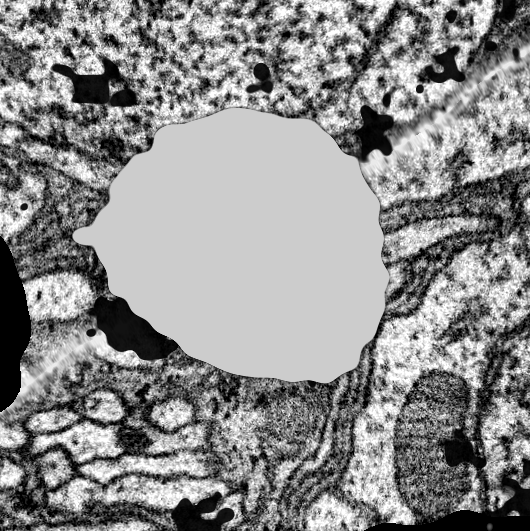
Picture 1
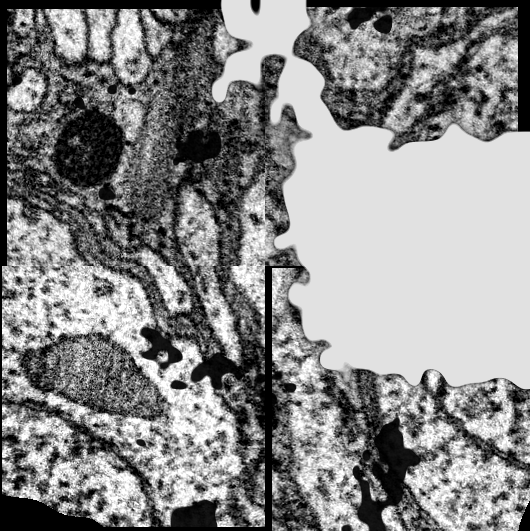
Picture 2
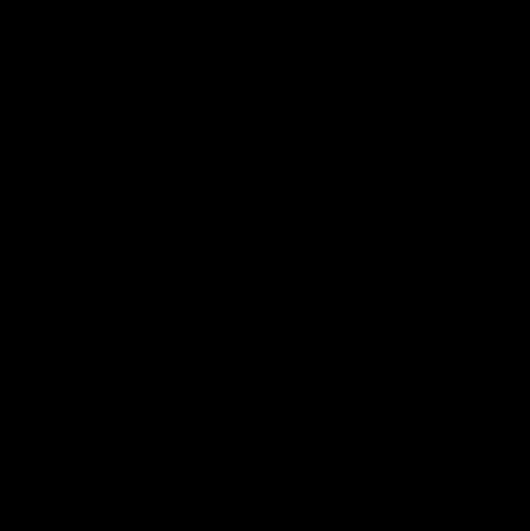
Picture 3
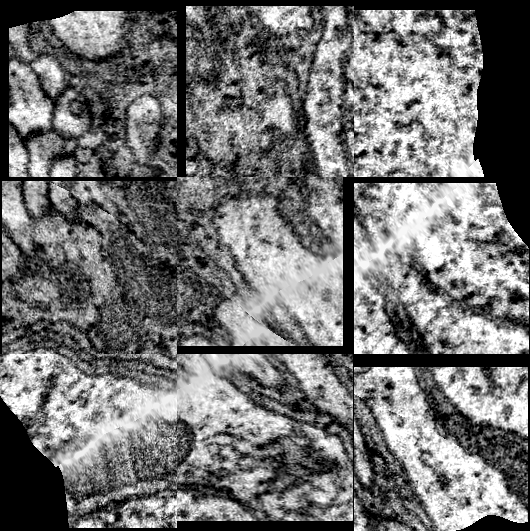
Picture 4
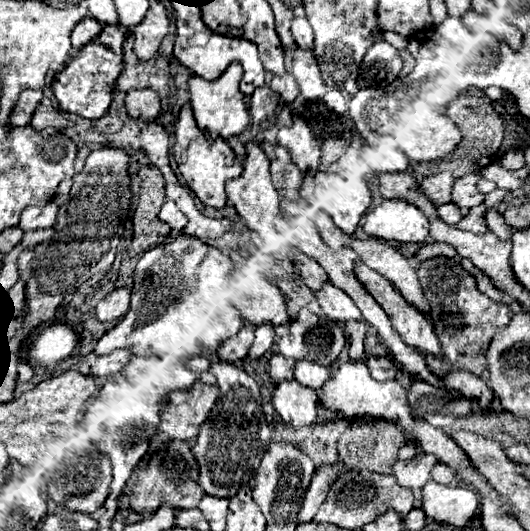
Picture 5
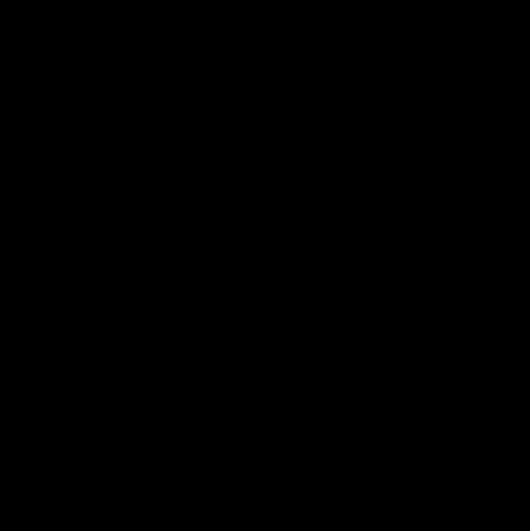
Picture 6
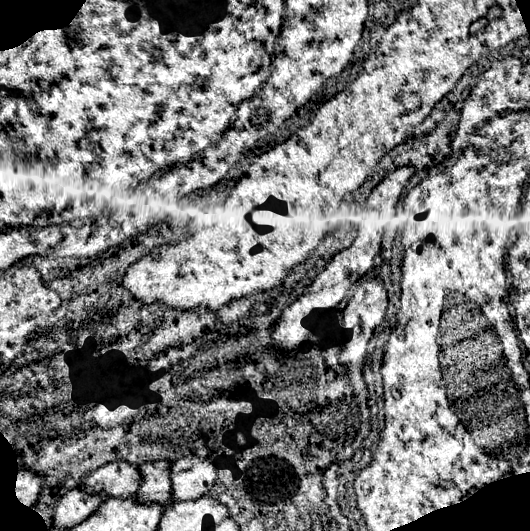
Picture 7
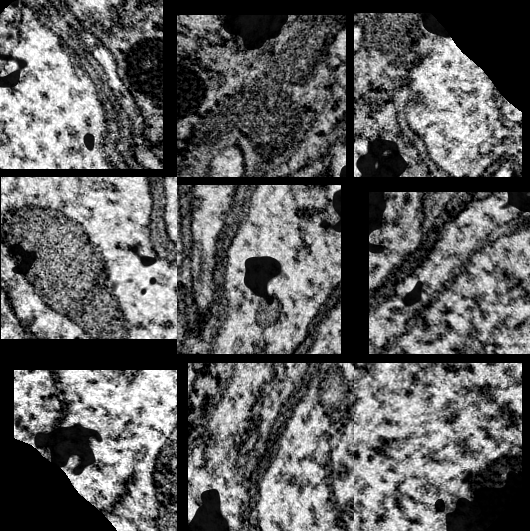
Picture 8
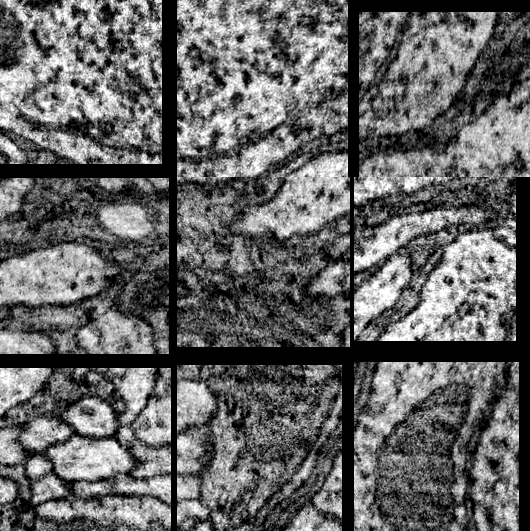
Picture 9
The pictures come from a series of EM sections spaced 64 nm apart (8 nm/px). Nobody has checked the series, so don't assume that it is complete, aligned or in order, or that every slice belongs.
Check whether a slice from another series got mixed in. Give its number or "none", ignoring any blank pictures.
5

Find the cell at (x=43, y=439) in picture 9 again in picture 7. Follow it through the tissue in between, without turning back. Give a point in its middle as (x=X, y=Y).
(x=74, y=506)

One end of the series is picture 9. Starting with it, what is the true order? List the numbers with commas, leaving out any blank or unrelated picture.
9, 1, 4, 7, 2, 8

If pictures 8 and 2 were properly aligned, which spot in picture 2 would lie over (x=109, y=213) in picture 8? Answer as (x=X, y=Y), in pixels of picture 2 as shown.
(x=119, y=310)

